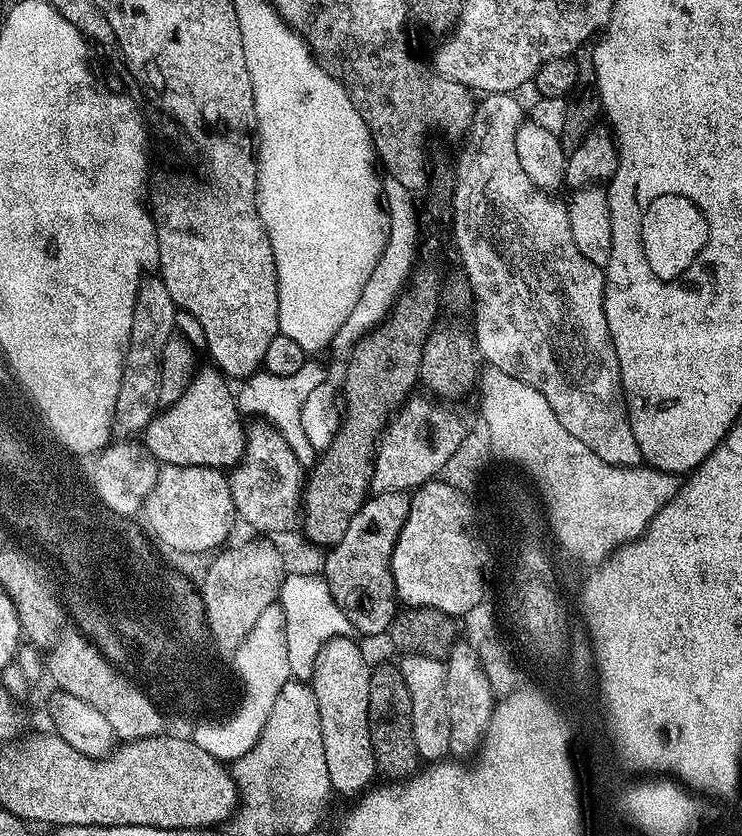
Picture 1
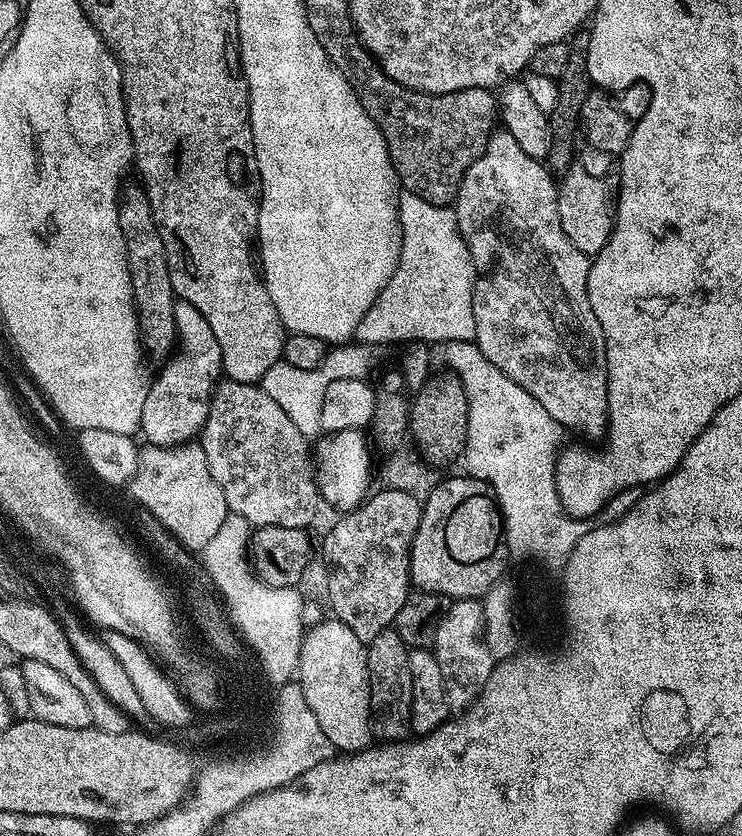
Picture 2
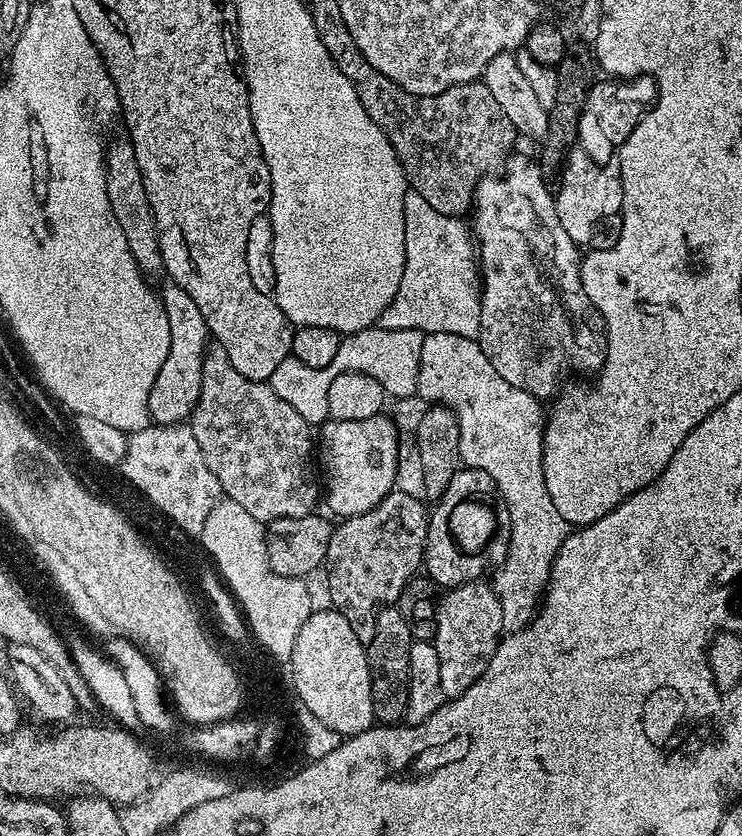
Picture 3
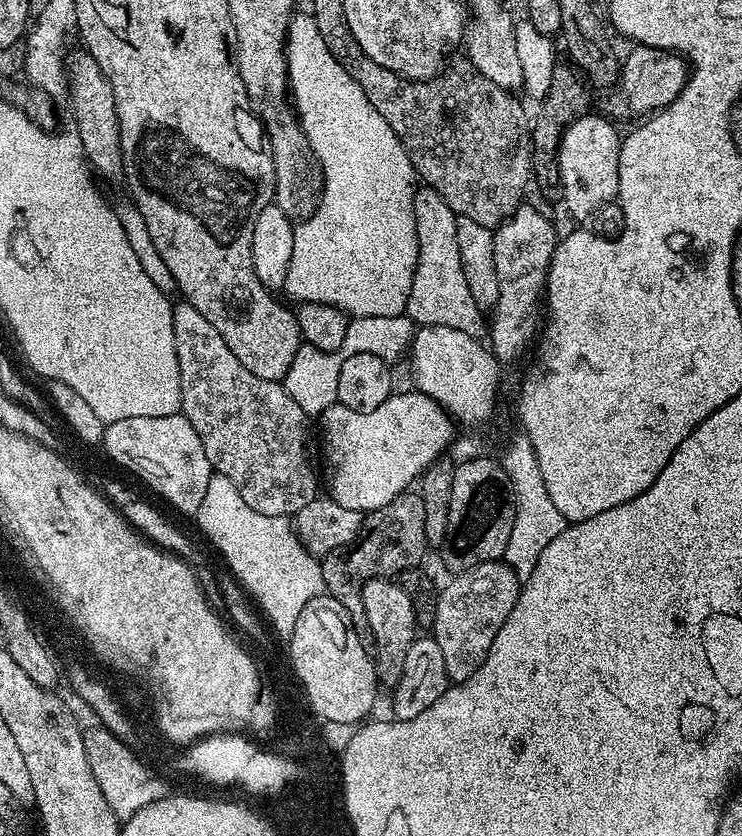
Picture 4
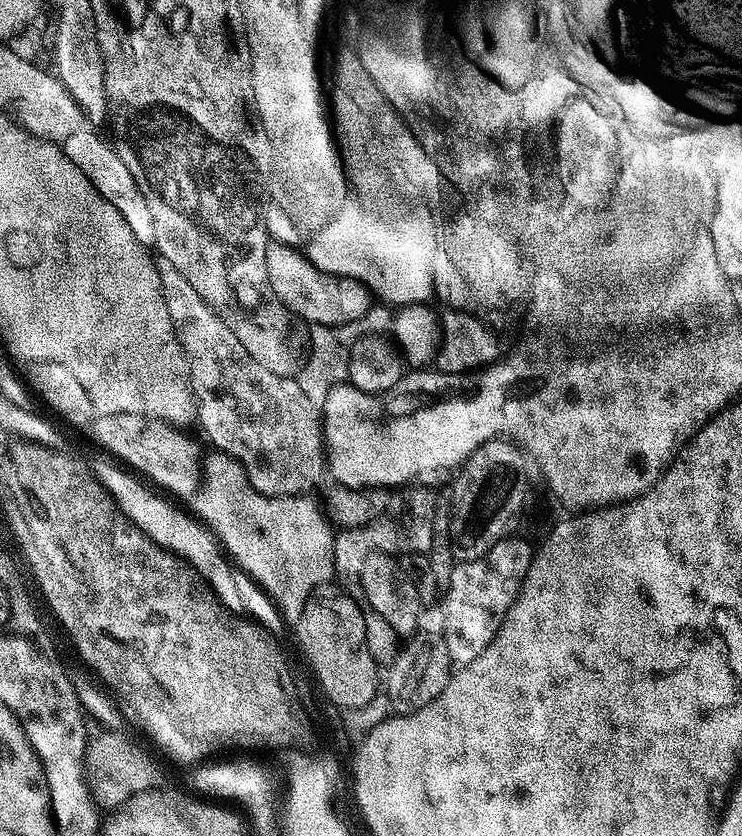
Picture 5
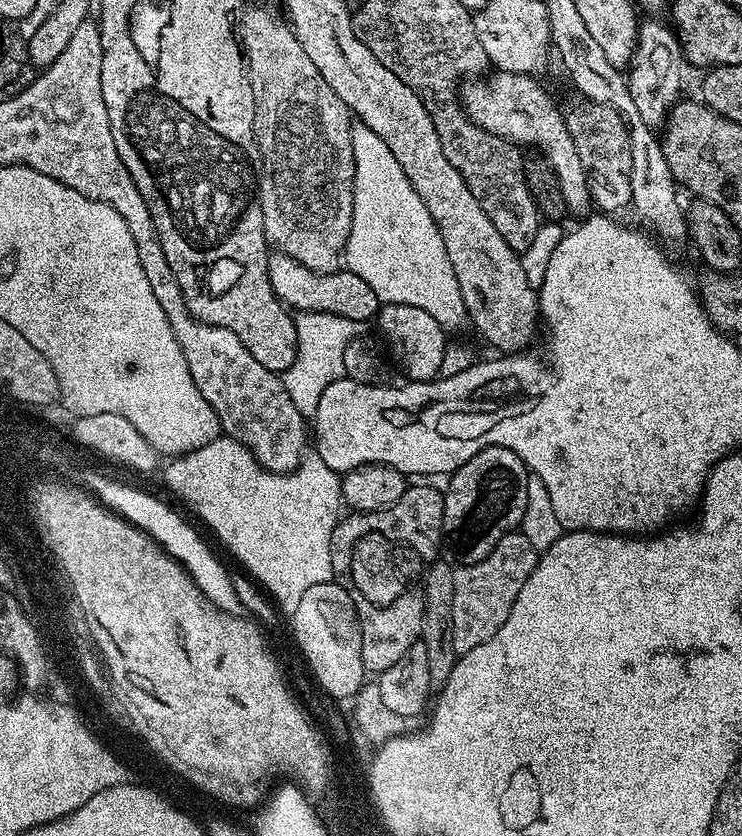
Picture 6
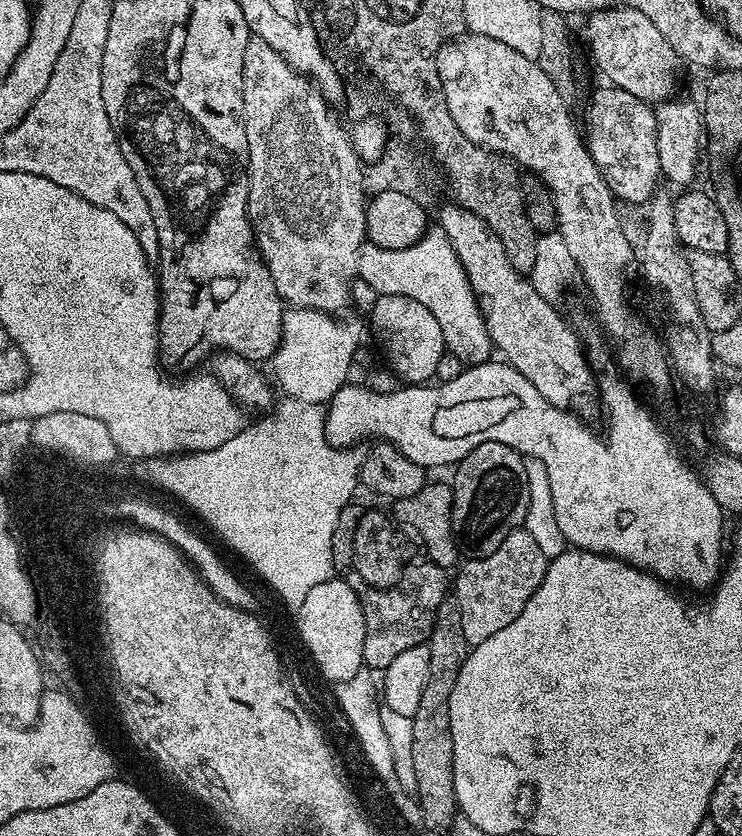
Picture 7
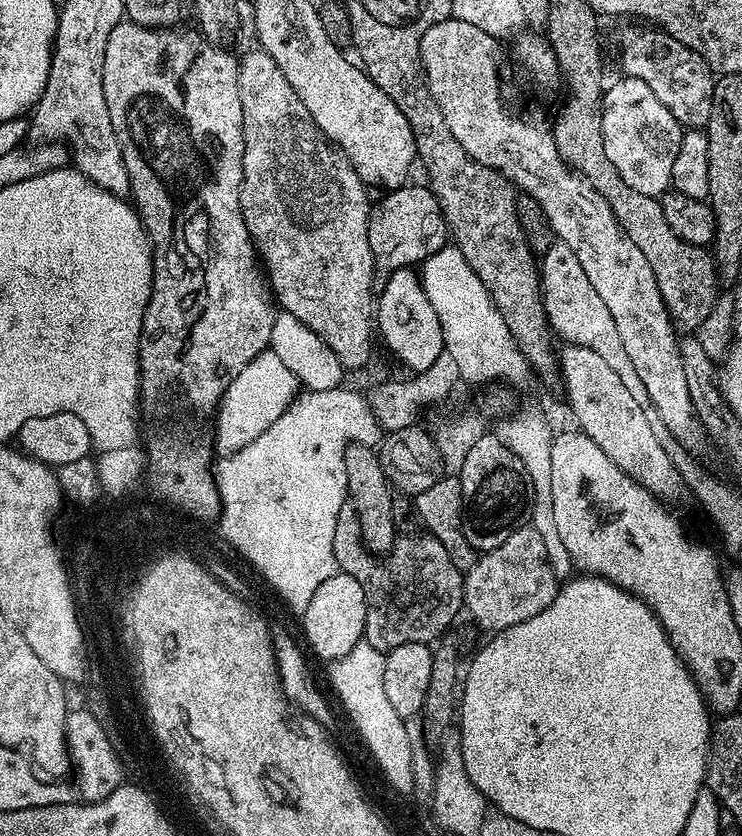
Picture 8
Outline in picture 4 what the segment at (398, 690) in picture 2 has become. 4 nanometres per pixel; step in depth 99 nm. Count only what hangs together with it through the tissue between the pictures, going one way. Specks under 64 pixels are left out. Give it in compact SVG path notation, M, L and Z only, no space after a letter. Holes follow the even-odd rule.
M377 578L364 581L360 589L360 605L364 607L364 613L368 619L368 629L372 631L371 643L376 643L376 652L374 648L376 679L383 687L385 684L385 689L391 690L396 687L398 678L402 676L402 666L406 662L406 650L410 650L410 646L418 639L418 625L414 614L414 606L403 586L392 578Z

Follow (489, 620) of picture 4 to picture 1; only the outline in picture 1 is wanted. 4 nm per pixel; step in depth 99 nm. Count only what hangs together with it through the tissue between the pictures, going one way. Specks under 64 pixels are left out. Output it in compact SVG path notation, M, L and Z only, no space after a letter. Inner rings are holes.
M467 642L453 644L446 657L446 706L450 714L450 752L453 757L469 757L484 739L492 717L494 693L490 678L486 678L478 654Z

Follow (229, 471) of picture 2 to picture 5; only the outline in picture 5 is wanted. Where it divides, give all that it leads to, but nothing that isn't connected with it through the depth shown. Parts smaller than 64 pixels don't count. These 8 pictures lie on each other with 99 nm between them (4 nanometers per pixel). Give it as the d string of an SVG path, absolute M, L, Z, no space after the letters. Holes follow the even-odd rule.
M161 259L157 263L156 270L157 276L160 279L160 289L164 295L166 314L170 314L170 322L174 326L174 334L178 338L186 358L188 384L192 388L192 399L196 402L196 420L198 425L200 424L201 430L204 431L205 438L212 443L211 447L215 451L225 452L227 456L231 456L233 460L239 462L244 468L244 473L248 475L248 481L252 483L252 488L258 490L263 496L302 496L311 493L313 491L311 488L323 476L326 476L326 453L324 451L322 416L318 411L317 405L312 404L306 398L296 378L270 374L270 370L266 370L266 366L258 366L258 362L250 359L244 347L238 342L238 338L234 338L234 330L230 330L230 326L226 326L226 322L222 322L222 318L218 318L218 314L214 314L214 310L210 310L206 306L204 299L198 294L198 290L194 290L194 286L190 286L190 282L186 282L186 278L182 278L182 274L178 274L178 270L174 270L174 266L170 262Z

